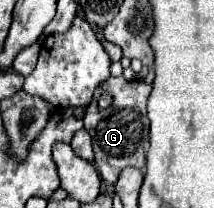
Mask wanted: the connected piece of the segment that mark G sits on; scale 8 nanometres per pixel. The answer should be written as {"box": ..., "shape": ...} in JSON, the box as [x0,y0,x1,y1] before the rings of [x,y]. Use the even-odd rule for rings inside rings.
{"box":[83,76,151,184],"shape":[[[109,76],[97,88],[97,92],[115,94],[115,102],[107,110],[99,110],[97,96],[95,96],[85,112],[83,122],[85,122],[85,130],[93,138],[95,166],[99,168],[101,178],[107,184],[115,184],[125,166],[133,166],[133,168],[145,166],[145,142],[149,138],[149,120],[147,120],[145,106],[147,106],[147,98],[151,94],[151,86],[141,82],[141,80],[127,82],[123,76],[117,76],[117,78]]]}

